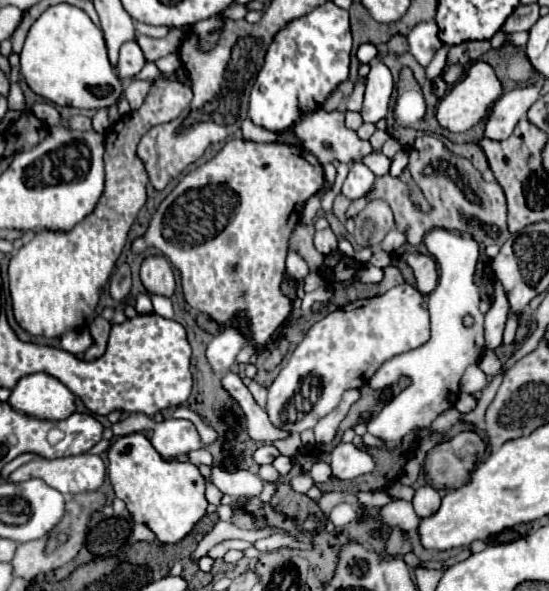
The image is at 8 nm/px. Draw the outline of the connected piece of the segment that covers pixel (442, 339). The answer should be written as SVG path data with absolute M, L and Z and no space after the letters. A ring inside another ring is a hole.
M432 229L424 237L424 245L440 265L438 285L428 299L430 339L416 349L388 359L370 379L370 383L394 383L400 375L410 379L410 385L367 422L368 433L382 437L388 443L386 449L394 449L412 429L430 425L442 411L454 407L462 373L470 363L476 363L484 351L484 315L478 309L480 291L474 285L474 271L480 255L478 241L446 229ZM466 315L474 317L472 327L464 325Z

